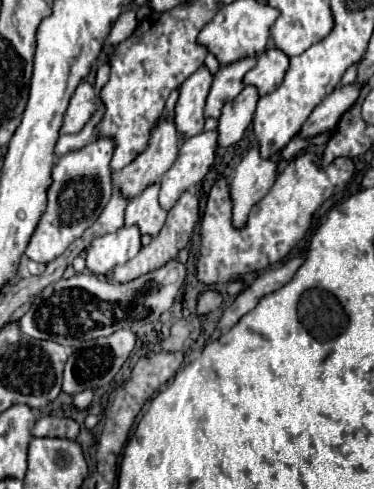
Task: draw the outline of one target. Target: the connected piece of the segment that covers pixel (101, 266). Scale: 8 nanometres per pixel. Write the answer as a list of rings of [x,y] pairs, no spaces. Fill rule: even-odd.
[[[136,225],[122,227],[114,233],[106,233],[102,237],[96,237],[86,251],[86,267],[94,275],[104,275],[110,269],[114,269],[120,263],[130,261],[138,255],[142,247],[142,235],[138,233]]]

